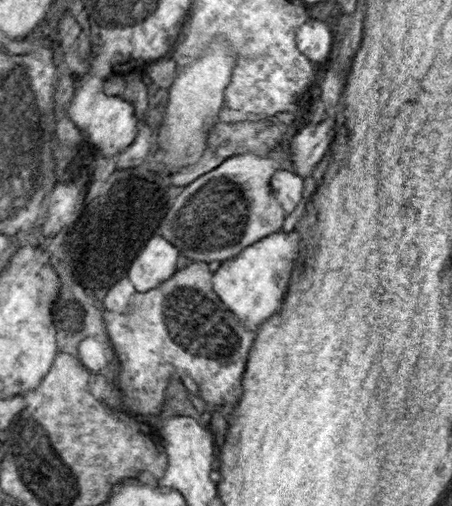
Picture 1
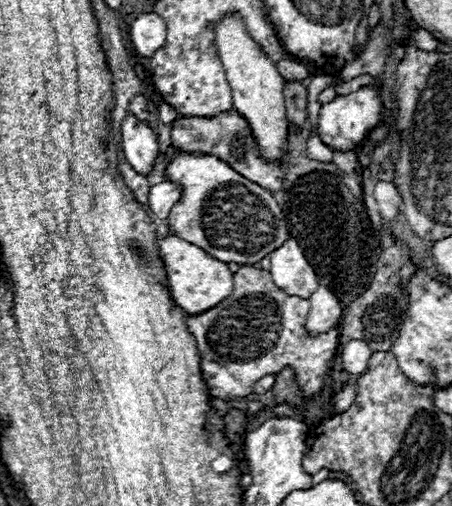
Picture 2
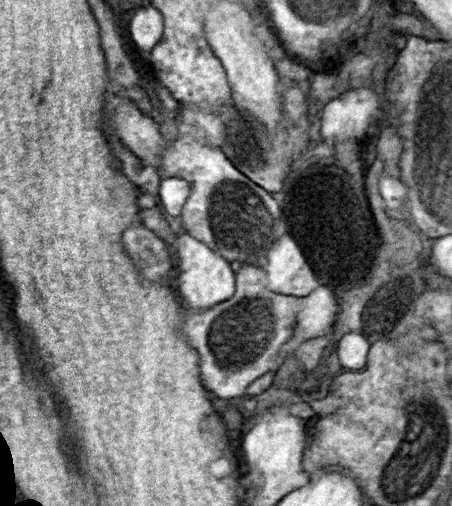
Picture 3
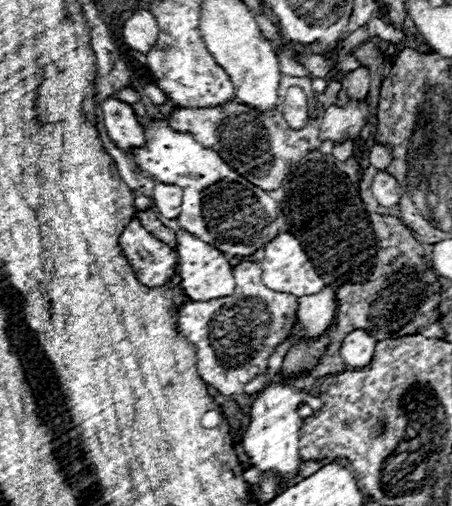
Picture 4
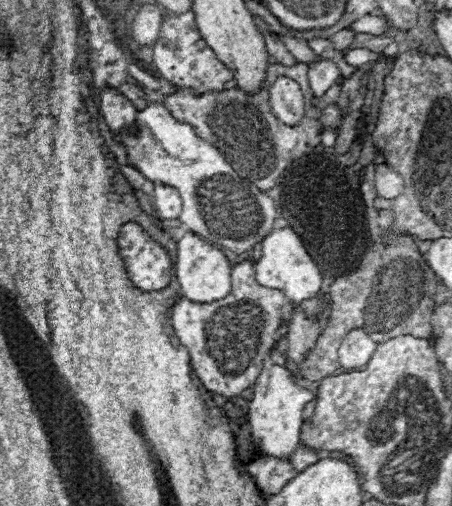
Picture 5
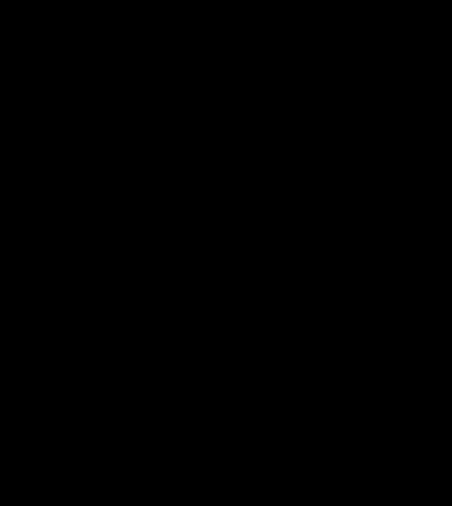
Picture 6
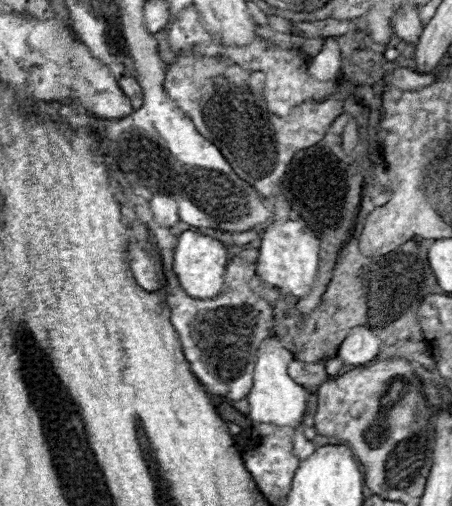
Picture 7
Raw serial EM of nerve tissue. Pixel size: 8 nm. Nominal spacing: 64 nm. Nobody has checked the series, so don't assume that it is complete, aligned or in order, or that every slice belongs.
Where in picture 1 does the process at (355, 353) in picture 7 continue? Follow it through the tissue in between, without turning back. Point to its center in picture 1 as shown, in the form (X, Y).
(89, 354)

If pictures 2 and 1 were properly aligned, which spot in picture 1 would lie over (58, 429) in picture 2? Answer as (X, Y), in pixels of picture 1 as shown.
(402, 435)

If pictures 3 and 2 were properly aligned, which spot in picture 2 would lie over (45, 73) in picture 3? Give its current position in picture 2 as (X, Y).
(45, 72)

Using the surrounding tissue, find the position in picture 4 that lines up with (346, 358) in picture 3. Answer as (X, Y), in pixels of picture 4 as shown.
(349, 357)

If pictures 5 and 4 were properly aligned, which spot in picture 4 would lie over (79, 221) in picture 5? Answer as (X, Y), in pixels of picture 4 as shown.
(80, 223)

